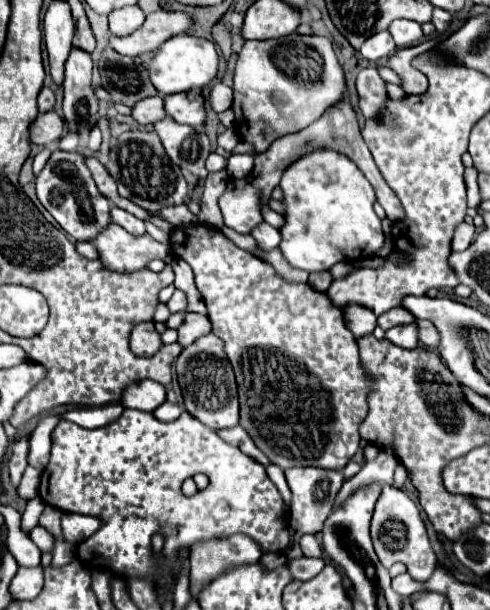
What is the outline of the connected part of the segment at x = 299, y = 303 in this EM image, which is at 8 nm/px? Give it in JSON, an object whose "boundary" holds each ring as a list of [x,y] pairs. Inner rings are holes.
{"boundary":[[[182,225],[176,227],[172,231],[170,237],[170,245],[172,245],[172,253],[182,257],[184,261],[188,261],[188,265],[194,271],[194,279],[196,279],[196,287],[200,289],[200,295],[206,303],[208,309],[208,317],[212,321],[212,333],[216,333],[222,341],[224,341],[224,349],[226,355],[234,367],[236,373],[236,383],[238,383],[238,401],[240,401],[240,425],[244,427],[244,431],[252,437],[252,441],[256,443],[256,447],[262,449],[262,453],[270,459],[270,463],[288,469],[288,467],[308,467],[308,465],[316,465],[316,467],[326,467],[326,469],[342,469],[350,457],[358,451],[358,427],[360,421],[364,421],[364,417],[368,415],[368,395],[372,393],[376,381],[374,377],[370,377],[366,373],[366,369],[360,363],[360,353],[358,353],[358,345],[356,345],[356,337],[352,335],[352,331],[346,327],[344,323],[344,313],[342,309],[334,307],[332,301],[328,301],[326,293],[320,293],[316,289],[312,289],[310,285],[296,285],[296,283],[288,283],[284,281],[270,263],[254,257],[248,251],[238,249],[230,239],[226,239],[218,229],[212,229],[208,225]]]}

